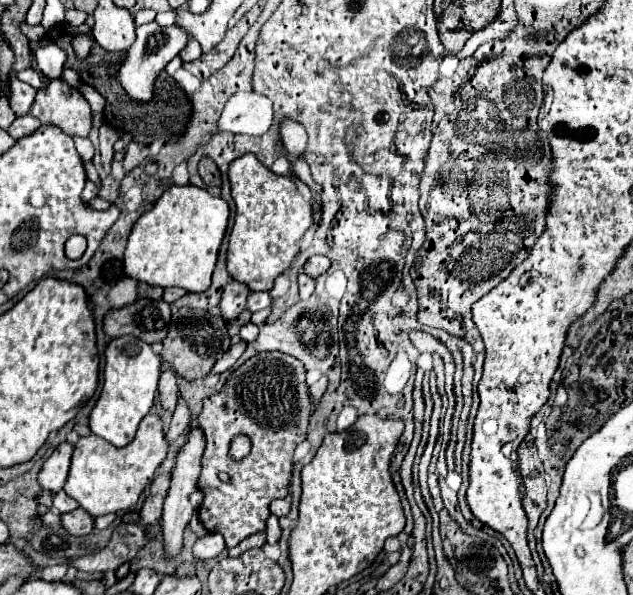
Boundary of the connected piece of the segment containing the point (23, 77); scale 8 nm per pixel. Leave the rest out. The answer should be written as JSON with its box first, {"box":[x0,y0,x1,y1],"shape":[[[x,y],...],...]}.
{"box":[18,67,42,89],"shape":[[[28,67],[28,69],[20,71],[20,73],[18,73],[18,79],[20,79],[20,81],[24,81],[24,83],[28,83],[28,85],[32,85],[34,89],[40,89],[40,87],[42,87],[40,73],[38,73],[36,69],[32,69],[32,67]]]}

